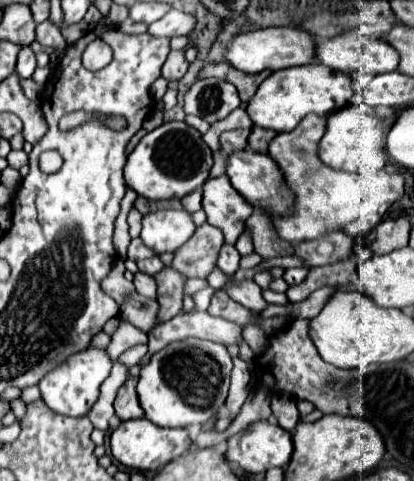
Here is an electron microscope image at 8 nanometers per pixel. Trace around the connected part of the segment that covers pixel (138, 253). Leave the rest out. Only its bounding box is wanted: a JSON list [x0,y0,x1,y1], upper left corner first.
[128,239,152,261]

